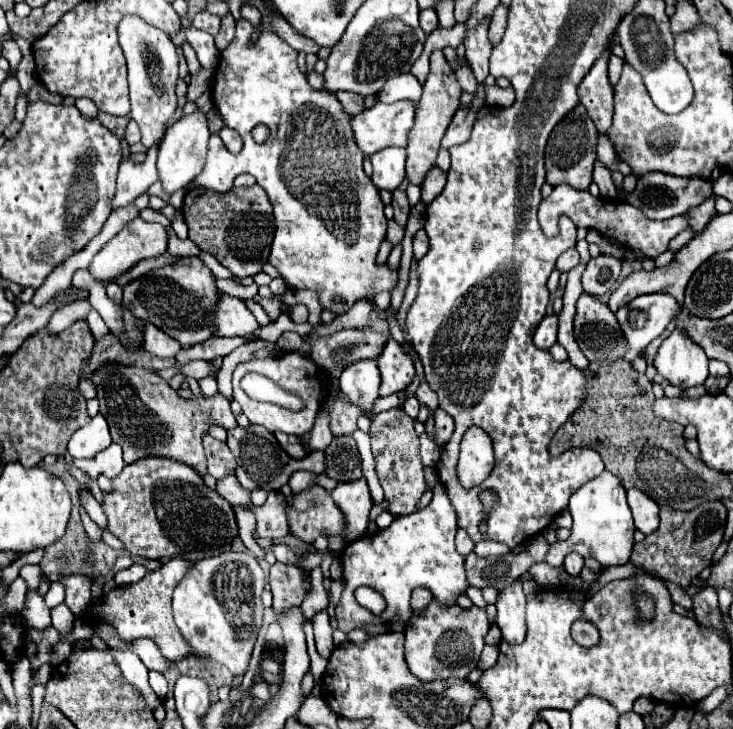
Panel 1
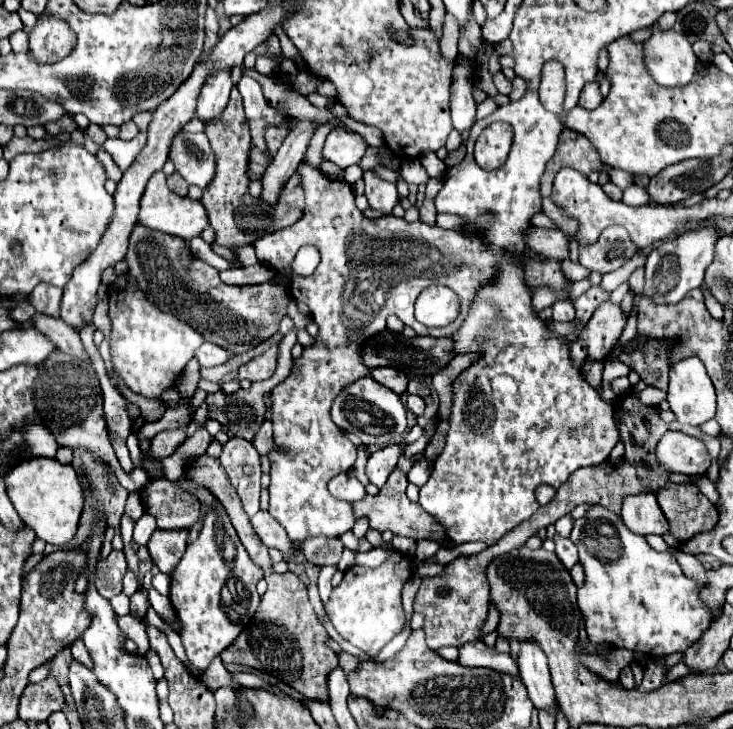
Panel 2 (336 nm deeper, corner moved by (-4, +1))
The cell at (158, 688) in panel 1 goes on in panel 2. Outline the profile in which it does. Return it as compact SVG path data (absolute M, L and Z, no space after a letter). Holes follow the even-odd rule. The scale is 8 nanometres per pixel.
M123 593L114 596L109 600L117 616L126 616L130 614L130 599Z

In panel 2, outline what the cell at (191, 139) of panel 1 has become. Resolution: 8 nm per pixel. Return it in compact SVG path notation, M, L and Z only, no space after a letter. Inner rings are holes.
M220 70L216 72L204 86L198 98L198 110L196 110L196 118L202 120L204 124L212 122L214 118L218 118L230 98L230 90L232 90L232 80L230 80L230 70Z

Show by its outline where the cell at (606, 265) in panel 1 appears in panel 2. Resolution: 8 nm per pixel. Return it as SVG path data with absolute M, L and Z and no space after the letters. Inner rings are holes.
M620 226L606 228L598 242L580 248L580 264L590 272L612 272L626 264L636 254L636 246L630 242L628 232Z

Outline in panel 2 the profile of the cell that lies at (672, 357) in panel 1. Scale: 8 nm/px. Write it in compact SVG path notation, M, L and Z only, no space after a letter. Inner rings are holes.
M690 356L670 368L668 402L680 424L702 426L716 414L716 392L704 364Z

